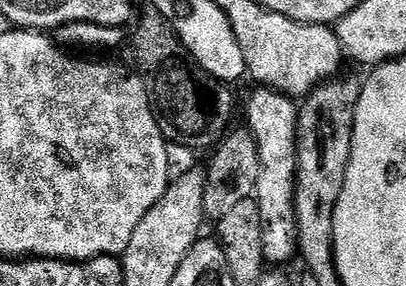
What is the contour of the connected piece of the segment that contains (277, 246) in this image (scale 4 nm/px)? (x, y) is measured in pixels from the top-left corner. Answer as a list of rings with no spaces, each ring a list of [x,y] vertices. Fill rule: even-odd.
[[[257,88],[245,106],[247,129],[253,134],[259,150],[259,178],[255,197],[259,204],[259,216],[263,220],[263,252],[266,263],[285,264],[292,258],[298,257],[297,249],[297,217],[295,216],[295,188],[297,187],[297,116],[299,106],[289,95],[270,90]]]

